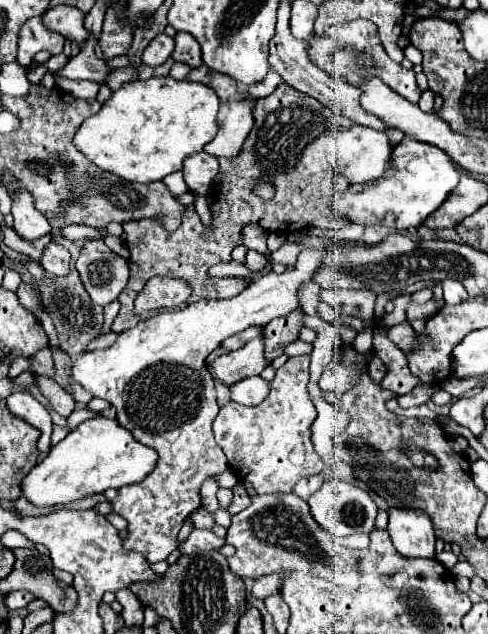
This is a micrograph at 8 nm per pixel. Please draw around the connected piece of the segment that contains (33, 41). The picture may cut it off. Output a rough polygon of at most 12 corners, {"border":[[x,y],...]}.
{"border":[[41,17],[21,27],[17,63],[31,65],[43,49],[63,53],[65,37]]}

